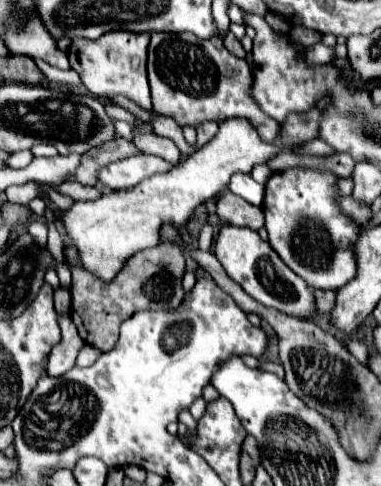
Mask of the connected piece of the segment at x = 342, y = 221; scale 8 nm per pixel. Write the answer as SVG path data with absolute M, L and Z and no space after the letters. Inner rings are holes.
M289 168L283 172L271 174L265 184L265 228L269 232L269 244L287 266L293 266L293 272L301 276L309 286L319 290L337 290L355 276L355 258L353 242L359 236L359 226L337 210L335 204L335 176L311 168Z

